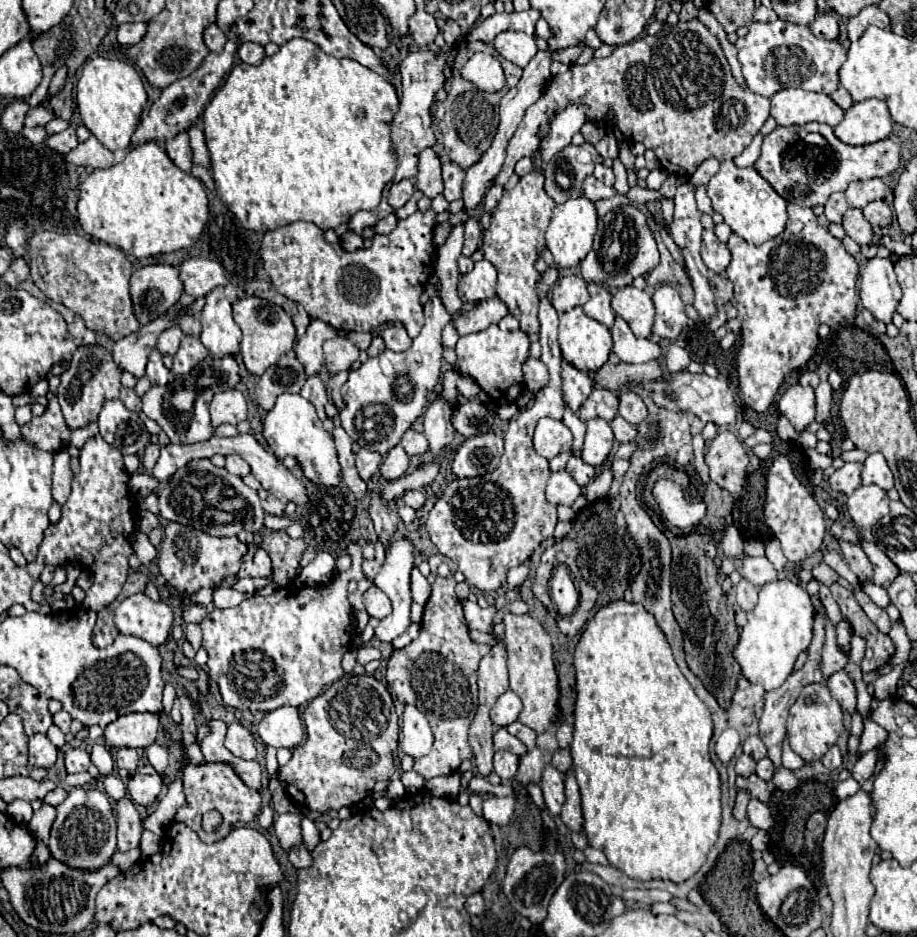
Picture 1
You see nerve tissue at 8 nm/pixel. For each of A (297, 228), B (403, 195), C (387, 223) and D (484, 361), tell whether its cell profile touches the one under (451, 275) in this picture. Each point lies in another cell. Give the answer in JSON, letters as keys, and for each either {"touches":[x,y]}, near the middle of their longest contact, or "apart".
{"A":{"touches":[435,260]},"B":"apart","C":"apart","D":"apart"}

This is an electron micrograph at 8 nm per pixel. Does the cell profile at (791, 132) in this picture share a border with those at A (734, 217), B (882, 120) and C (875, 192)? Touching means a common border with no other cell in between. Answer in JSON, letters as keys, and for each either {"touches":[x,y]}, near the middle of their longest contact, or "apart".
{"A":{"touches":[769,184]},"B":{"touches":[854,144]},"C":{"touches":[861,180]}}

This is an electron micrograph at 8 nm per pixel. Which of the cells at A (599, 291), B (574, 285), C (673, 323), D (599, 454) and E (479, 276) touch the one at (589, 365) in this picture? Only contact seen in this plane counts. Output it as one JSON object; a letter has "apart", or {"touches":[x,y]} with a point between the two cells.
{"A":{"touches":[593,318]},"B":{"touches":[571,309]},"C":"apart","D":"apart","E":"apart"}

